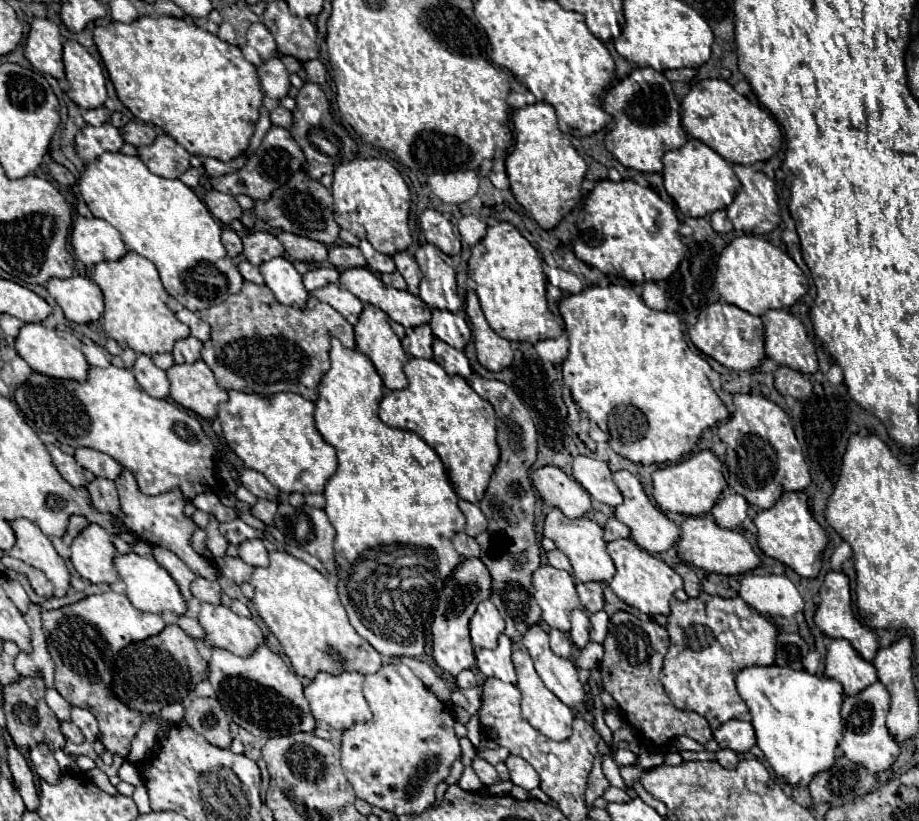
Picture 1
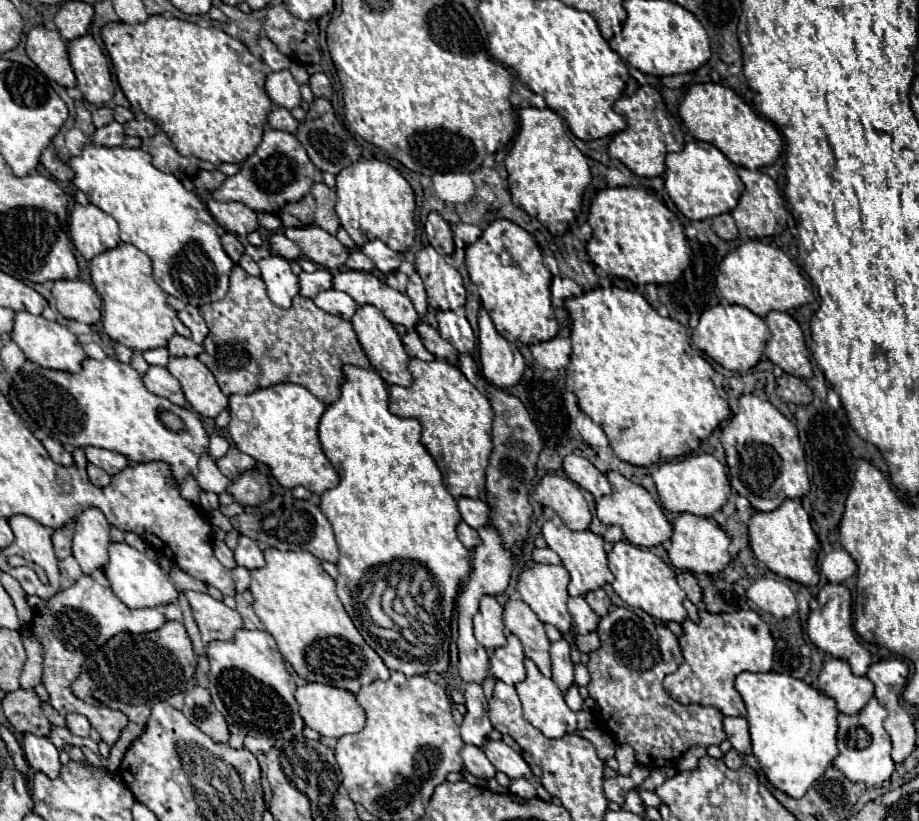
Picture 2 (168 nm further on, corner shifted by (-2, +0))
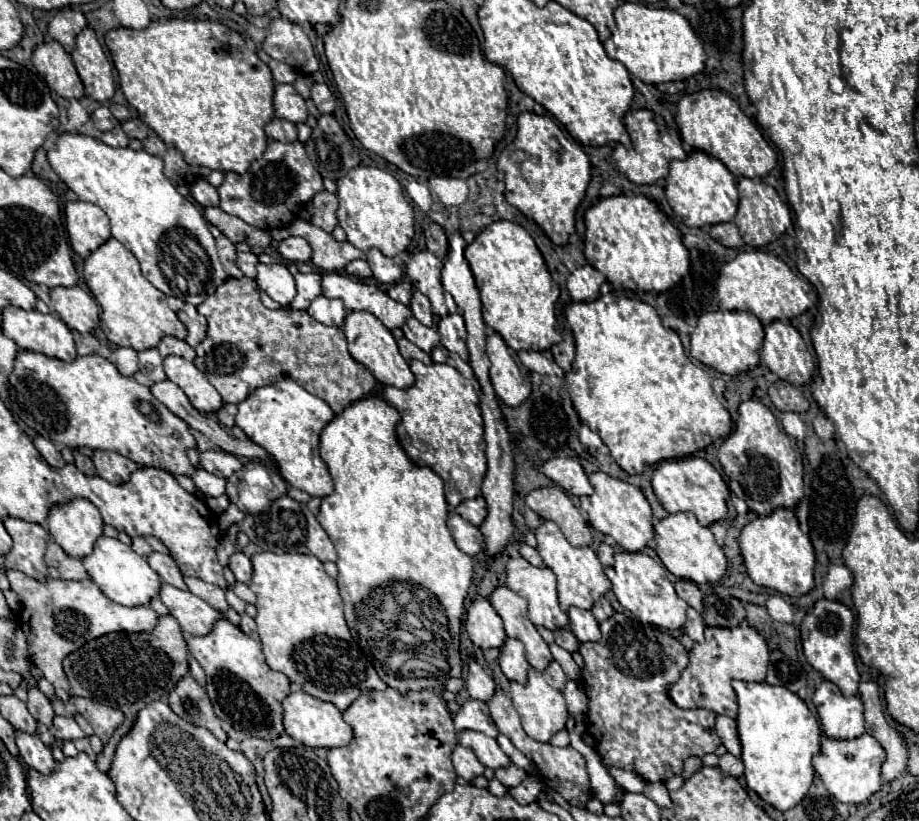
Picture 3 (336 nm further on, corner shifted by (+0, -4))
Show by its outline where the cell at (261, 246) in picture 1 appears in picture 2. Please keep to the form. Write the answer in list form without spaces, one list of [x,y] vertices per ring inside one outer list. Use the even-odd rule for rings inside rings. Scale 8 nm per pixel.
[[[283,233],[271,235],[269,245],[271,245],[271,251],[273,251],[275,255],[281,255],[281,257],[285,257],[285,259],[289,259],[289,261],[297,261],[297,259],[303,257],[301,247],[299,247],[295,241],[287,239]]]

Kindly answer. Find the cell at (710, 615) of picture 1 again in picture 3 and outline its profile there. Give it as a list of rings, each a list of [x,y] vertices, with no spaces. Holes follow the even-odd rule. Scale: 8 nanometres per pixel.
[[[747,623],[733,629],[725,627],[705,627],[705,641],[695,643],[689,651],[689,665],[681,677],[669,687],[671,701],[681,709],[711,709],[717,715],[737,717],[737,695],[731,687],[733,679],[743,681],[763,681],[769,663],[767,641]]]

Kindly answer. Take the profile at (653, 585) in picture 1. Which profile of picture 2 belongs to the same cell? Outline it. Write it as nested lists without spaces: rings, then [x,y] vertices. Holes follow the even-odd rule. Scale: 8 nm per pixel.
[[[619,541],[613,545],[613,551],[609,553],[609,569],[615,575],[613,589],[615,593],[633,609],[643,609],[651,617],[661,619],[663,623],[669,621],[685,621],[687,611],[683,607],[685,591],[677,585],[673,569],[657,555],[653,555],[649,549],[641,549],[631,545],[629,541]]]

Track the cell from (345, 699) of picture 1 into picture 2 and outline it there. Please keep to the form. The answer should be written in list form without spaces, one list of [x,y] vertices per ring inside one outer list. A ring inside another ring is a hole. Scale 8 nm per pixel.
[[[307,683],[297,687],[295,699],[299,703],[299,715],[303,717],[305,727],[311,727],[323,737],[343,737],[349,733],[359,733],[365,725],[365,711],[359,707],[353,693],[337,687],[329,687],[323,683]]]

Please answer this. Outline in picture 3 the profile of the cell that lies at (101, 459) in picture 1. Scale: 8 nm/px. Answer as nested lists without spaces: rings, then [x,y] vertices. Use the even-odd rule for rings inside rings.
[[[93,451],[93,463],[95,463],[95,469],[97,469],[97,475],[107,479],[109,483],[113,485],[121,485],[129,479],[129,475],[137,469],[137,465],[115,453],[115,451]]]

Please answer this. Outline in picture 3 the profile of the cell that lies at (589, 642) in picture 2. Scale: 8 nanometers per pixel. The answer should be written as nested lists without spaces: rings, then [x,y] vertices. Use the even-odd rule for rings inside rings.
[[[559,629],[559,631],[555,631],[555,643],[557,643],[559,647],[567,649],[569,653],[579,651],[579,645],[581,645],[581,641],[579,641],[569,629]]]

